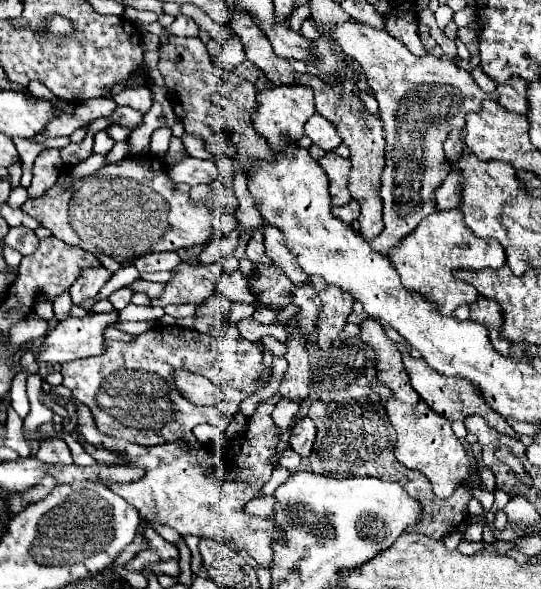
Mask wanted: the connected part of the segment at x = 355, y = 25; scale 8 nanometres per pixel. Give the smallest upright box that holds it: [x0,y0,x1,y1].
[329,22,499,254]

